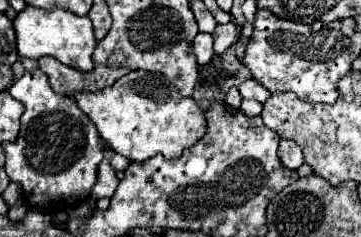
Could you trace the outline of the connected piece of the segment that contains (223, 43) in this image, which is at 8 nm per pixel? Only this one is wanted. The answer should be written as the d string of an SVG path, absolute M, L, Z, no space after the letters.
M233 22L217 24L217 28L213 32L213 40L215 40L215 54L223 54L229 46L233 46L239 40L237 24L233 24Z

